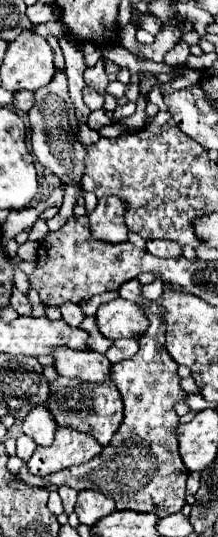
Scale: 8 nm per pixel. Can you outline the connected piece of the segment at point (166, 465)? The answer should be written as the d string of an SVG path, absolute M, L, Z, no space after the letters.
M137 280L125 282L125 286L119 288L119 294L121 298L139 304L149 318L149 328L139 340L139 352L111 368L111 378L125 402L125 420L121 430L97 458L81 466L73 466L73 470L63 470L61 474L53 474L53 478L37 478L29 474L27 466L23 466L17 476L27 486L55 484L73 486L75 490L101 490L115 500L117 510L135 510L165 518L181 512L185 506L187 470L177 450L175 430L179 426L179 416L173 410L173 404L185 400L185 392L179 386L177 362L173 362L165 350L165 322L161 322L161 306L141 298L141 284Z

